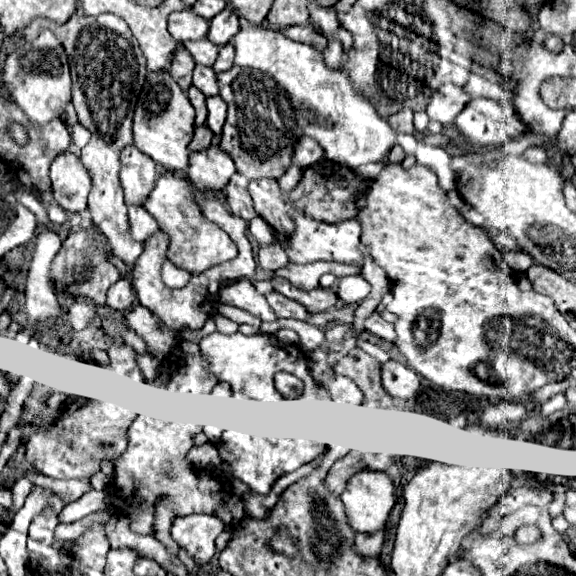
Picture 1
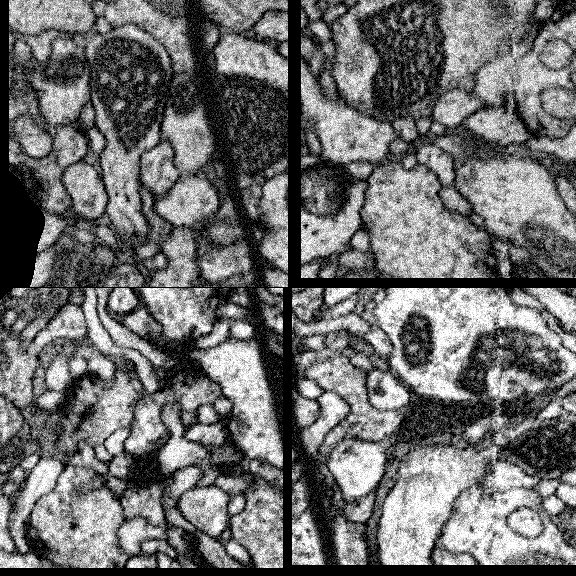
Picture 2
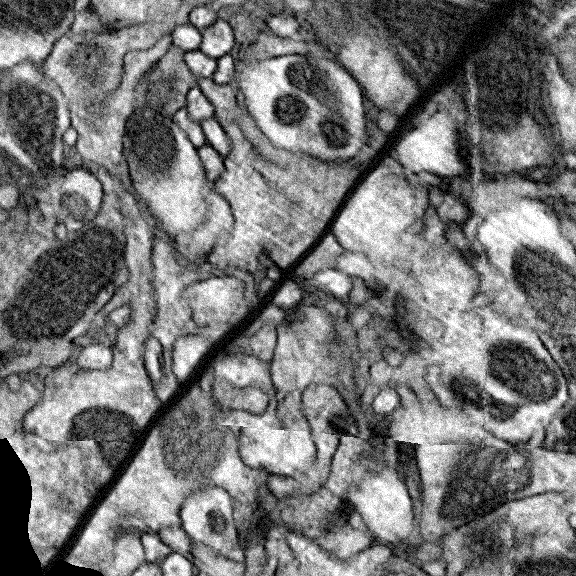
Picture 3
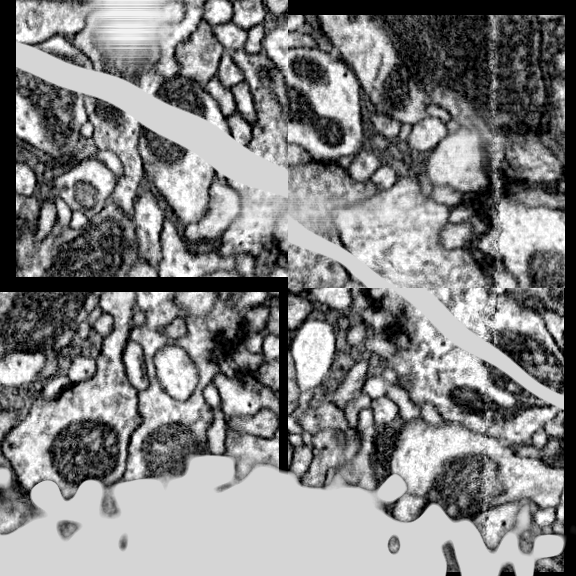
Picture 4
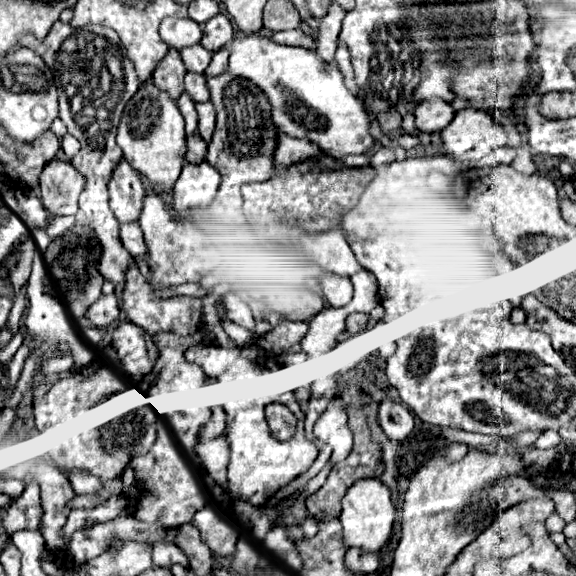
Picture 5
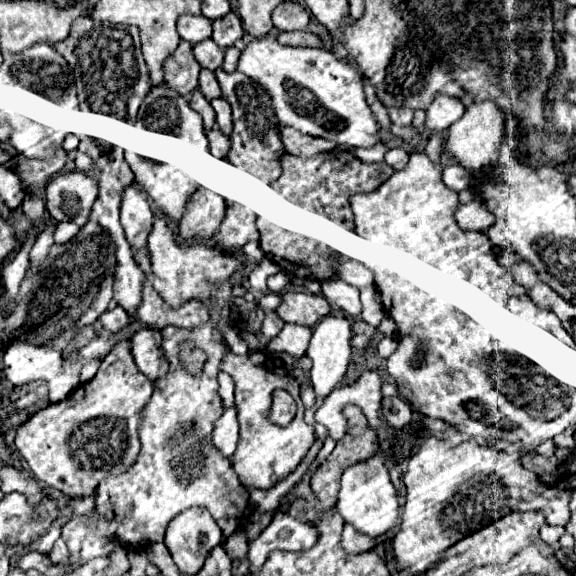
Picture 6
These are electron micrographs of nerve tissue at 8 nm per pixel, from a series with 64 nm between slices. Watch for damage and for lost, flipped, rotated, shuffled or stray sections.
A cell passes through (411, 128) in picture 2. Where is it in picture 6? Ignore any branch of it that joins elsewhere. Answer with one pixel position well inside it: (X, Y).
(400, 116)

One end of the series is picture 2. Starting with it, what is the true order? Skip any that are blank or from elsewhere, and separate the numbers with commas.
2, 1, 5, 6, 4, 3

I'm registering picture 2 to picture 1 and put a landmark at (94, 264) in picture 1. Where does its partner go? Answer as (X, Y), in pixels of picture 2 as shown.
(111, 272)

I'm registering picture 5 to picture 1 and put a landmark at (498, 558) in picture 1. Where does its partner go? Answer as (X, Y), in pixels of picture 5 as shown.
(496, 569)

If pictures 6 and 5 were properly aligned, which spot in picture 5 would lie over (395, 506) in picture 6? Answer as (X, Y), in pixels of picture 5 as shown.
(396, 526)

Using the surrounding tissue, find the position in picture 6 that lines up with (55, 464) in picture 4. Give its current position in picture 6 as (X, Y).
(69, 454)

